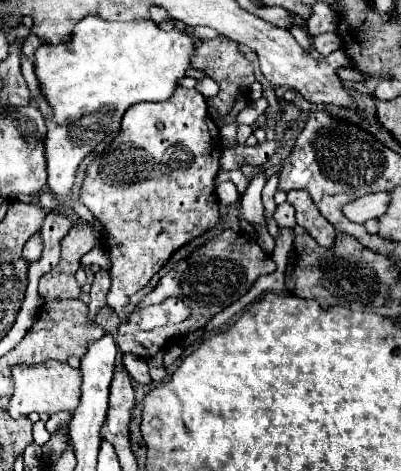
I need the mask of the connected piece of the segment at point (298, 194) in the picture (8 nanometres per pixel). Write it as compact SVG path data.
M291 190L287 193L287 202L295 208L297 224L305 228L307 234L315 238L319 246L331 248L335 244L337 230L319 214L310 195L304 190Z

